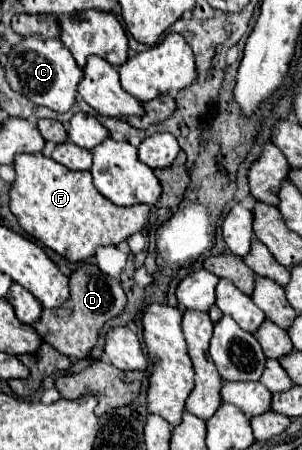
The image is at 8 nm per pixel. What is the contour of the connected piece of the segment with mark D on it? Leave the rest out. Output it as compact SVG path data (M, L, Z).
M82 262L80 268L70 276L70 298L64 306L48 310L42 310L42 318L34 324L36 332L44 336L48 344L52 344L60 354L68 358L88 358L92 348L98 342L102 326L120 316L126 308L126 294L114 278L106 276L96 264Z

